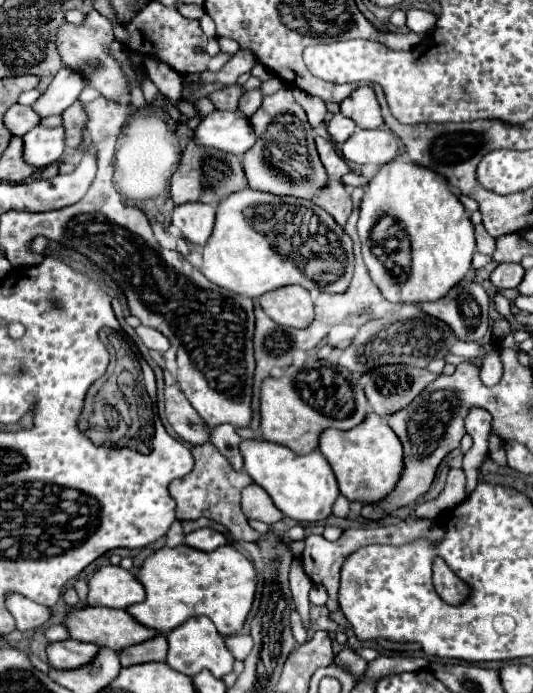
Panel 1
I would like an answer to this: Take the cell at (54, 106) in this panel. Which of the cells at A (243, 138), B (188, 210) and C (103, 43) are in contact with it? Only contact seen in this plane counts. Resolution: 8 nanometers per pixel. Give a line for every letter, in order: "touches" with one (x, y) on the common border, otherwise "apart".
A: apart
B: apart
C: touches (76, 72)

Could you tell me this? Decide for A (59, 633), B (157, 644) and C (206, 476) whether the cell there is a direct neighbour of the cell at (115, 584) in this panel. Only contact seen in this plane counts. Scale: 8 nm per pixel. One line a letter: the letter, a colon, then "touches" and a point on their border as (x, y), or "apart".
A: apart
B: apart
C: apart

